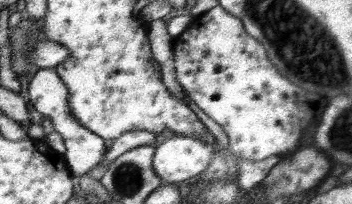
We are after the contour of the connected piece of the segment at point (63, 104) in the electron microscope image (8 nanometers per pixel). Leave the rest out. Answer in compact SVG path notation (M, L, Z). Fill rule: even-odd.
M55 67L46 69L39 68L34 76L31 76L27 94L29 94L30 102L34 104L35 110L41 115L47 116L51 120L54 130L63 137L66 148L64 155L68 162L68 168L71 169L74 175L95 168L103 160L103 156L105 156L105 152L108 149L105 144L105 139L93 134L91 130L83 128L71 116L71 112L67 108L67 95L69 95L69 92L56 76Z

